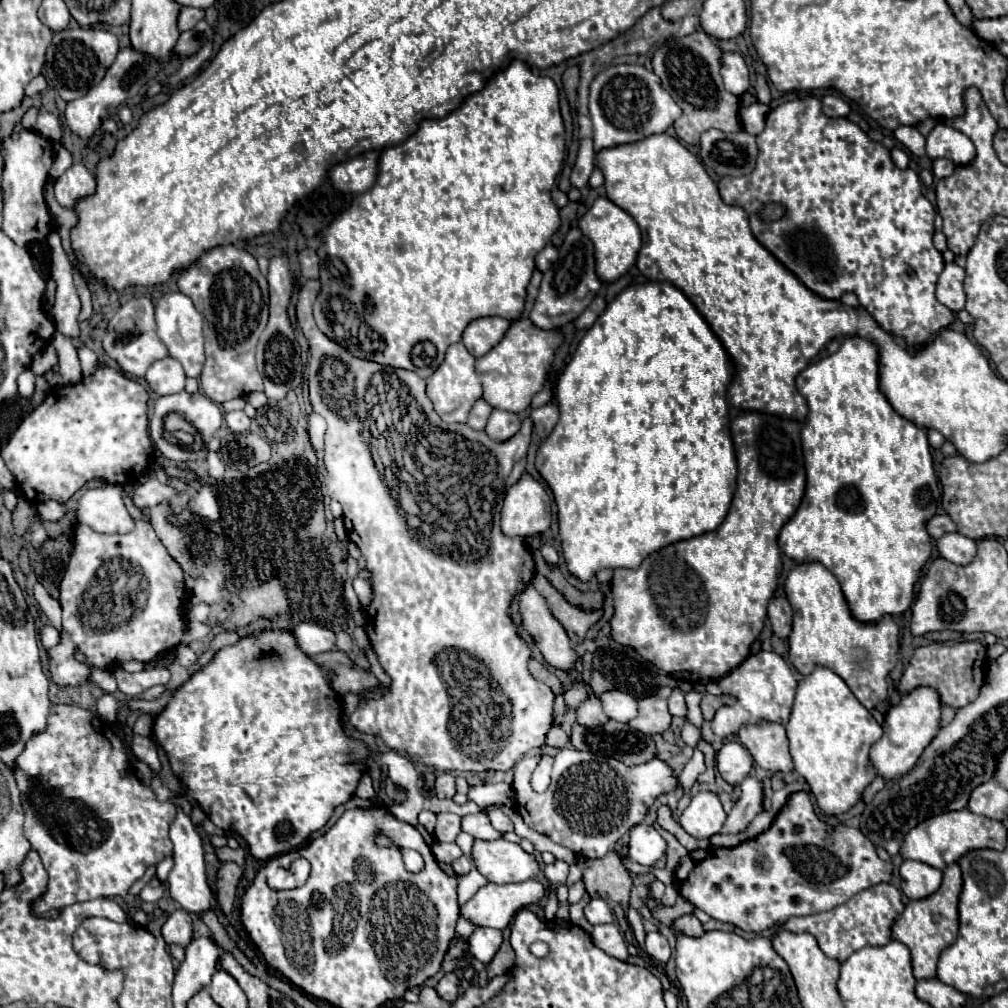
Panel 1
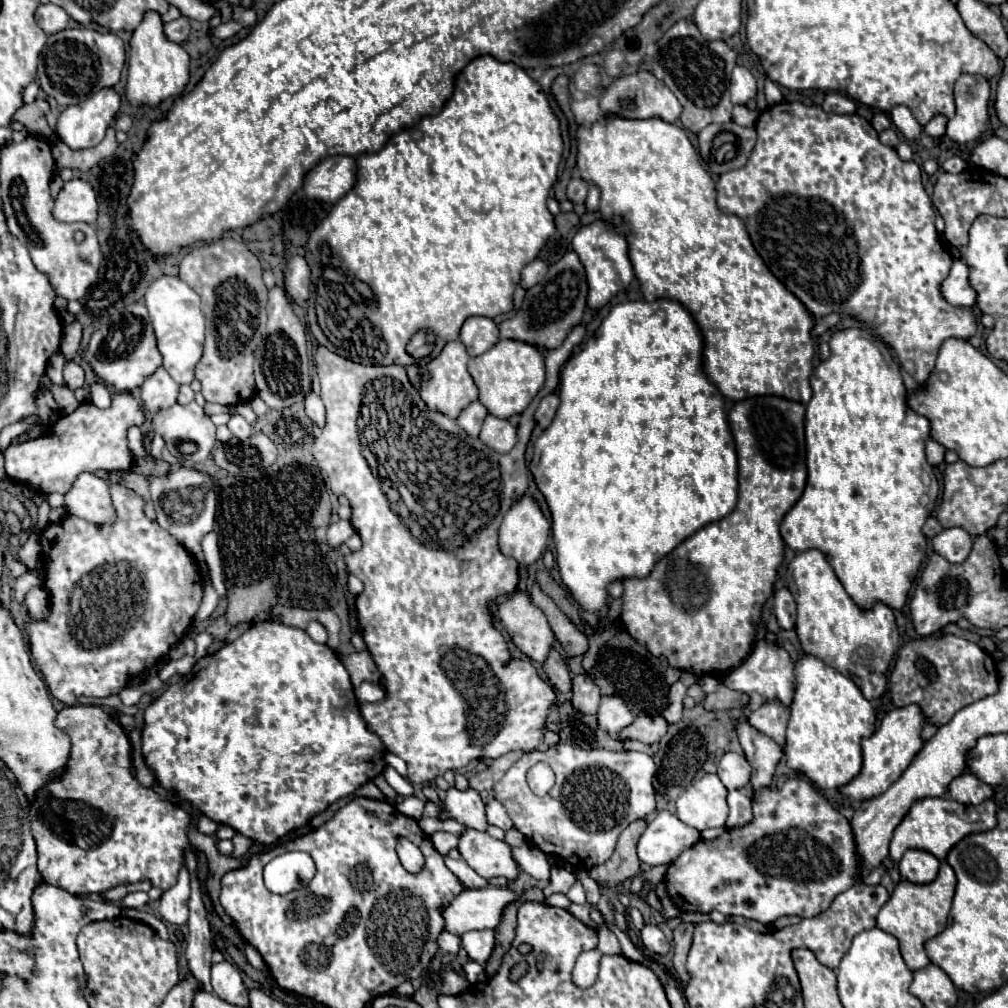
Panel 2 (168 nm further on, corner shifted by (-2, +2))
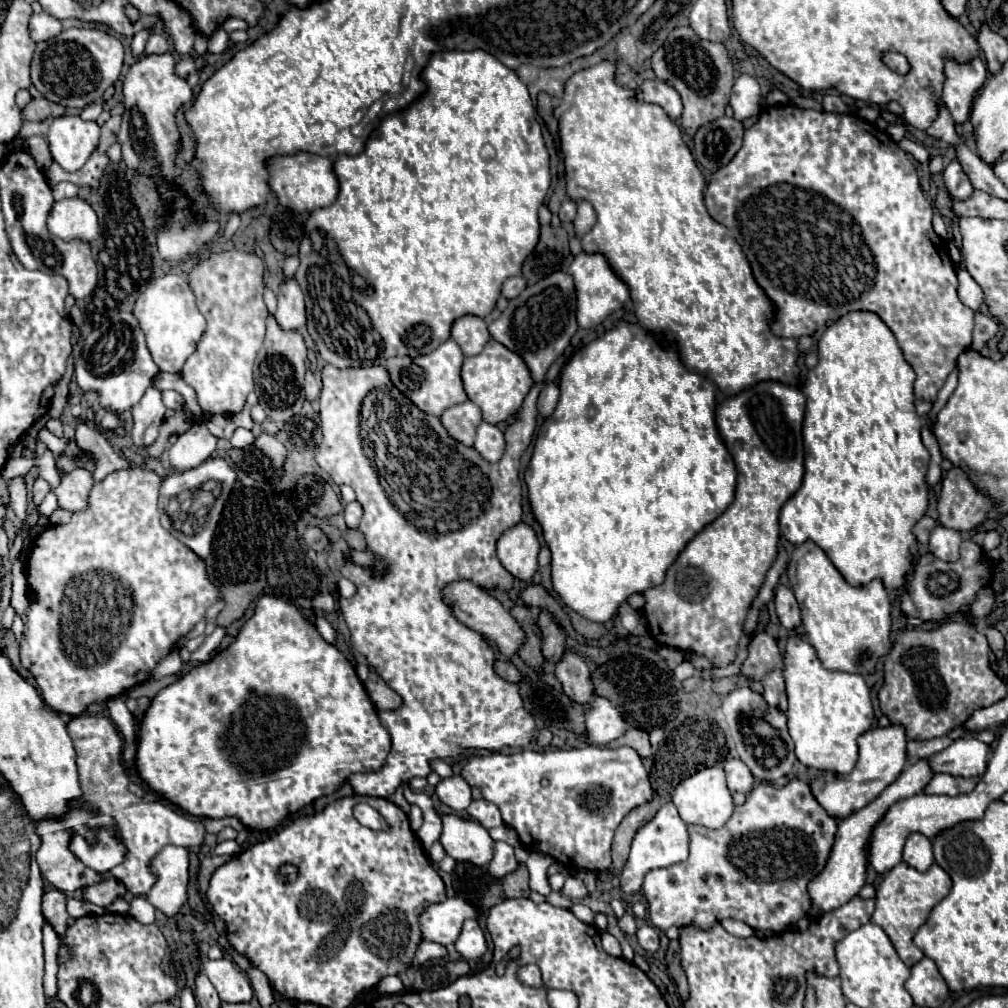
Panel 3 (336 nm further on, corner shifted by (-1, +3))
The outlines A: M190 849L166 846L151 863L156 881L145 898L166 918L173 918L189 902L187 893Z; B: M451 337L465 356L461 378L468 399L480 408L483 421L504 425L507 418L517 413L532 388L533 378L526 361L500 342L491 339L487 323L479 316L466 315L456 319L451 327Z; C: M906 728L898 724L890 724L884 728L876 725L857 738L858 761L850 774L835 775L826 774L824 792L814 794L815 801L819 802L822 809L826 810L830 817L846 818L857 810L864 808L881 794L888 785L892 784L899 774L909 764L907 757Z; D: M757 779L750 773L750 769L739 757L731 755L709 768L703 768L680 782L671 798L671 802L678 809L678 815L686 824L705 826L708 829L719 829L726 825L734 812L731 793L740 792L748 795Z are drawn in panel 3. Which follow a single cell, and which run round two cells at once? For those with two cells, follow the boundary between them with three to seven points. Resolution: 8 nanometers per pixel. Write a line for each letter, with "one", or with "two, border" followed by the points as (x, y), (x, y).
A: one
B: two, border (490, 338), (480, 353), (465, 357)
C: one
D: two, border (722, 764), (725, 782), (731, 792)

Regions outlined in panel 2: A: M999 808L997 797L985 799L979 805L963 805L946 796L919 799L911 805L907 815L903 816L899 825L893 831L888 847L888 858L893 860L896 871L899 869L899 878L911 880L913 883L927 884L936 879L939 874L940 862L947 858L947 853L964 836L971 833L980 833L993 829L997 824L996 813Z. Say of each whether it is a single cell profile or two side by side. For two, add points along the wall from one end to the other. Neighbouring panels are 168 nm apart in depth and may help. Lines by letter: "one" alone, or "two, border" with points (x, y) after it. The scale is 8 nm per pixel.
A: two, border (941, 860), (928, 850), (912, 847), (902, 855), (897, 865)

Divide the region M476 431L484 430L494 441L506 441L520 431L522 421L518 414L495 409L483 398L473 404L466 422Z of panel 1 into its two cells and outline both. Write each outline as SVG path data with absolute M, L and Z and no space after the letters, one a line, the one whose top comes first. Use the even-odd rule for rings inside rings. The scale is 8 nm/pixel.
M479 398L478 401L473 404L466 424L472 429L476 429L476 431L485 430L493 408L494 407L489 405L485 399Z
M493 408L485 433L494 441L506 441L520 431L522 421L518 414Z

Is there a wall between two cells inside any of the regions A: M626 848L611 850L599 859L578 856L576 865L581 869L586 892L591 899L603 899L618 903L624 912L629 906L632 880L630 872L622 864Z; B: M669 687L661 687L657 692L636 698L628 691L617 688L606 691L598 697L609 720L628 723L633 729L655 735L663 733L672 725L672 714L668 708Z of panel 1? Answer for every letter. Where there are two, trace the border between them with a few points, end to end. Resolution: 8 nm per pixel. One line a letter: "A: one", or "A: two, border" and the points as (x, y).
A: one
B: two, border (638, 698), (637, 713), (627, 722)

